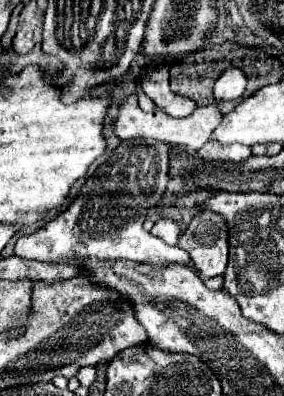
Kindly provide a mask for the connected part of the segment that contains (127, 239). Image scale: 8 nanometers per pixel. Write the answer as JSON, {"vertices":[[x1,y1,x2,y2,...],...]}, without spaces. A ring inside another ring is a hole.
{"vertices":[[130,138,122,140,114,150,112,156,96,168,96,172,88,178,88,182,82,186,80,194,62,214,58,214,54,220,38,228,36,232,24,234,16,242,16,254,20,258,40,260,40,262,68,262,74,258,100,258,100,260,114,260,114,258,126,258,134,262,182,262,188,264,190,256,182,248,172,248,164,244,160,238,152,236,142,228,144,218,148,214,148,208,152,208,164,194,168,184,168,142,150,140,150,138]]}

